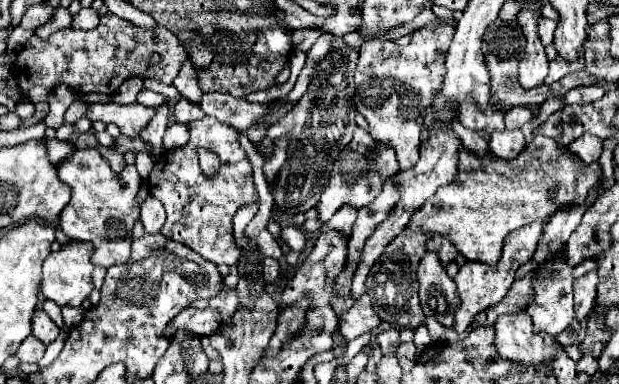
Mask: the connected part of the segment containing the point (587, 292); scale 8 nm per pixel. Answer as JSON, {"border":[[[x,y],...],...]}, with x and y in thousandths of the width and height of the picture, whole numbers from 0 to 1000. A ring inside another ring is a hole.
{"border":[[[948,708],[945,719],[929,729],[926,766],[929,766],[929,823],[932,823],[932,833],[942,833],[952,823],[958,786],[961,786],[964,734],[968,734],[964,708]]]}

